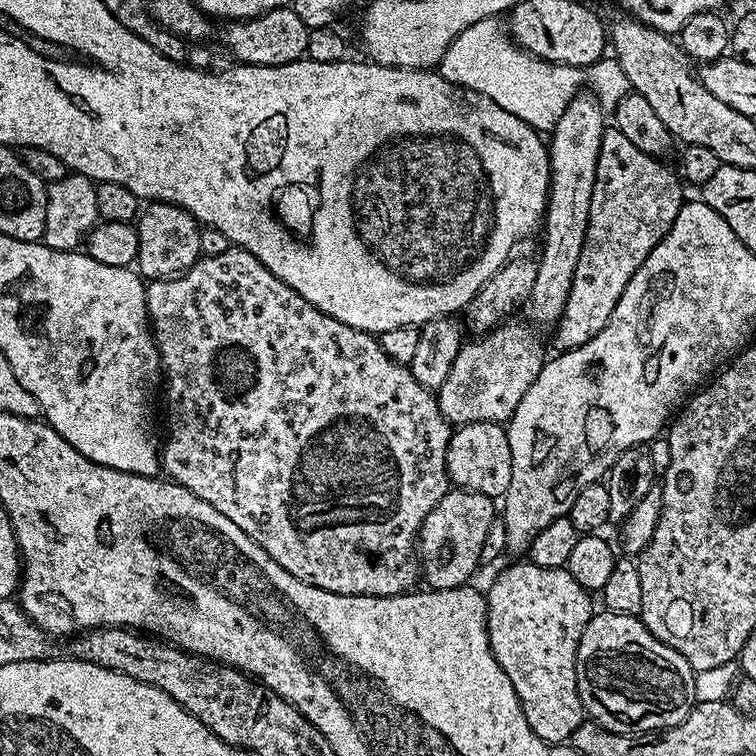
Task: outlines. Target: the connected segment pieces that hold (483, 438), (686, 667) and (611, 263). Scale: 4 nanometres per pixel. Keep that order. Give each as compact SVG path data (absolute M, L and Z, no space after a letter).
M470 422L461 424L453 431L452 441L448 443L448 479L457 489L477 492L493 498L503 498L510 490L512 470L512 451L507 427L500 422Z
M607 610L597 611L584 627L584 633L576 655L576 681L578 694L585 713L597 720L606 730L635 736L637 732L657 732L670 726L678 726L686 714L690 714L695 698L696 673L690 662L670 646L666 646L654 634L648 632L644 621L635 616L623 616Z
M614 126L605 127L602 150L598 154L598 174L594 178L594 194L590 202L590 222L586 226L582 254L578 258L578 270L574 270L574 282L566 298L564 313L555 325L556 340L561 344L561 349L577 348L590 342L590 338L594 338L594 334L598 334L598 330L602 330L606 322L610 322L610 314L614 314L614 306L618 306L618 298L622 298L626 282L634 278L638 266L646 262L650 250L658 246L658 242L670 230L674 218L678 218L682 203L682 180L664 163L663 159L638 150L638 146L634 146L634 142L630 142L630 138L626 138L626 134L622 134Z

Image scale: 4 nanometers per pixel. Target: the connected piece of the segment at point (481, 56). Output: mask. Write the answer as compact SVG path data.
M499 19L483 20L474 22L474 26L466 26L466 30L459 32L450 42L446 54L442 54L438 65L438 71L446 82L461 84L463 88L474 90L478 94L486 94L490 102L498 102L502 110L510 110L522 122L526 122L531 128L536 129L541 134L551 133L552 128L562 118L562 110L578 95L580 83L583 82L585 73L578 68L571 68L565 64L552 64L548 60L543 60L537 56L531 56L513 41L511 35L500 25Z

